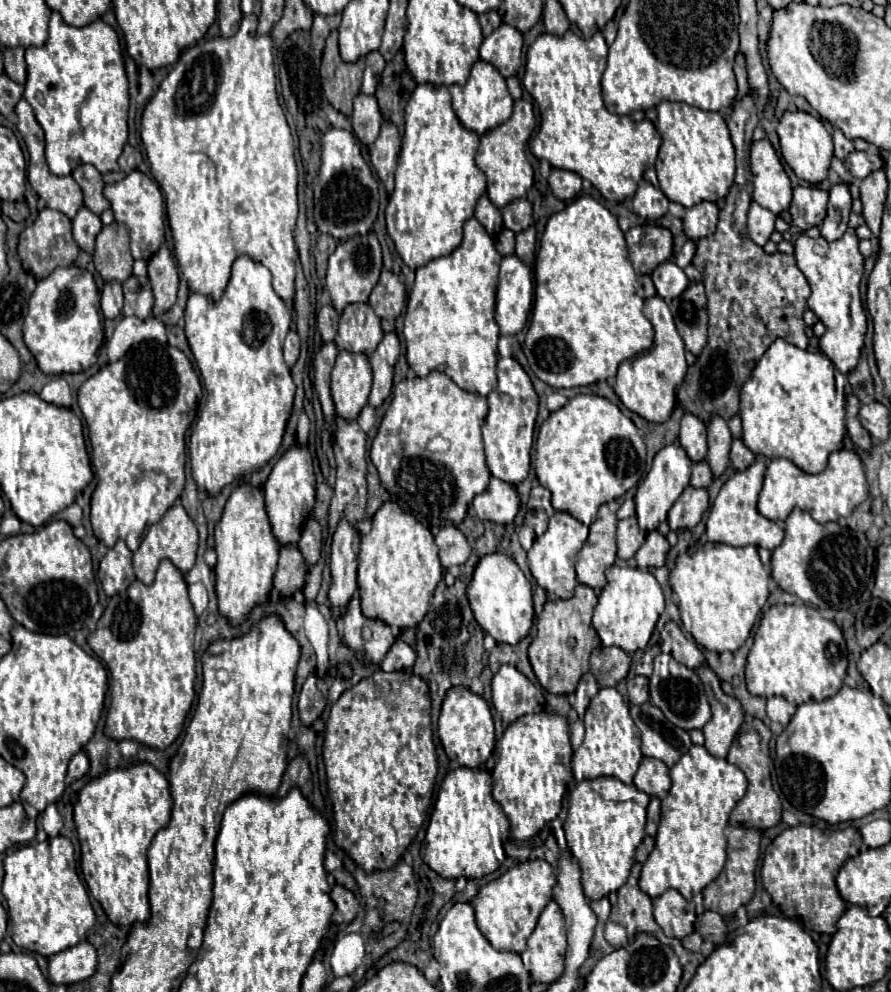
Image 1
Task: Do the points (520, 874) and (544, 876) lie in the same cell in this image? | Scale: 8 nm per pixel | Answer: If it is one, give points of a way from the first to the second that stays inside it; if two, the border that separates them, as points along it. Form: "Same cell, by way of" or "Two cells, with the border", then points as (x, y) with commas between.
Same cell, by way of (532, 872)

